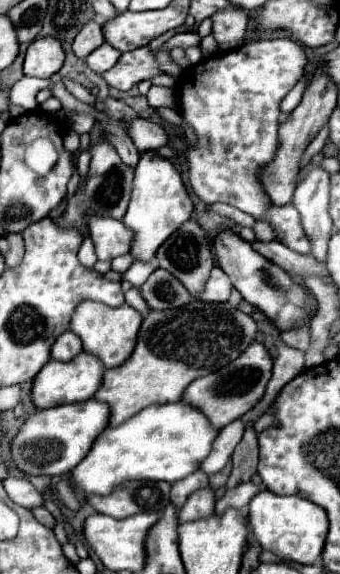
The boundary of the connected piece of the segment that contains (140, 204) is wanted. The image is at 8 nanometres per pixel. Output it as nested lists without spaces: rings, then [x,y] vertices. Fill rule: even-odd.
[[[145,152],[135,166],[133,194],[127,214],[123,216],[123,224],[133,232],[129,254],[139,262],[149,262],[151,258],[155,258],[157,248],[191,216],[191,212],[193,202],[183,186],[177,168],[167,158],[161,158],[155,152]]]

